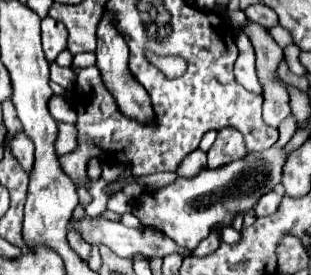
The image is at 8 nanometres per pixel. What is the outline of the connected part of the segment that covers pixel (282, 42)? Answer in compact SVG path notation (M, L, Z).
M280 25L272 27L268 33L272 35L272 39L274 39L280 47L286 47L286 45L290 45L290 43L292 43L292 35L290 35L284 27L280 27Z

